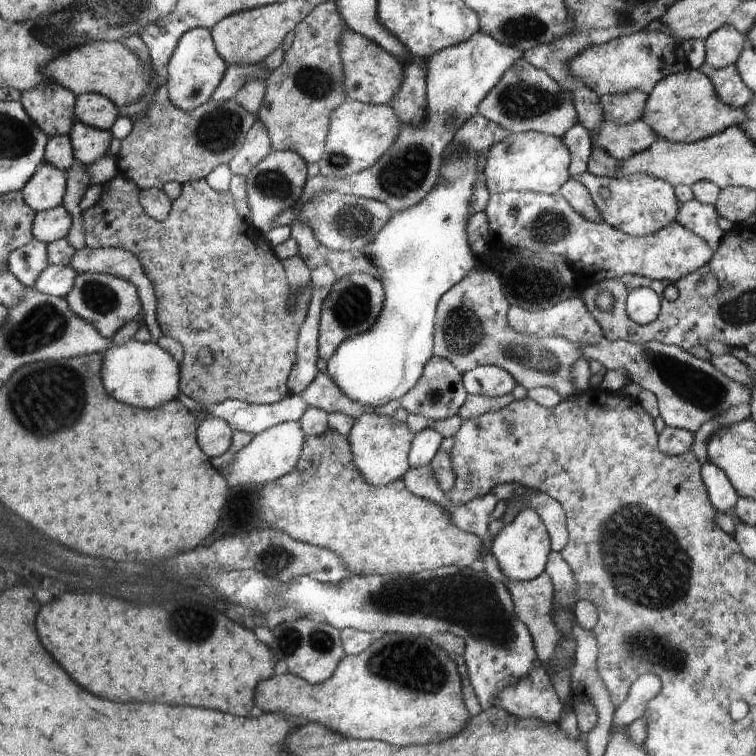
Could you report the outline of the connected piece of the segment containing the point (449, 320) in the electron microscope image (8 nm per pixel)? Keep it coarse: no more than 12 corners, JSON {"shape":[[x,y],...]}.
{"shape":[[474,269],[437,308],[433,356],[576,397],[581,346],[520,334],[501,278]]}

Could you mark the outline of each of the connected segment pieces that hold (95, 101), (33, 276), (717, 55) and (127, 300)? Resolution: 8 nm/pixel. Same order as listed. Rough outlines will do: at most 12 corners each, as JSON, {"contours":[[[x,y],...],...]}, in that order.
{"contours":[[[106,95],[78,97],[78,121],[110,131],[119,114]],[[36,238],[15,250],[10,271],[27,288],[50,265],[49,245]],[[734,26],[705,38],[705,64],[734,65],[747,38]],[[80,273],[74,312],[106,338],[144,305],[138,288],[104,273]]]}

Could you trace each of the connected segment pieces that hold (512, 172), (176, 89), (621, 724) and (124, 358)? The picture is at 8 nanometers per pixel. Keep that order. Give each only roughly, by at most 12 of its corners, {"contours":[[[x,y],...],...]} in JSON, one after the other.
{"contours":[[[509,133],[490,148],[490,194],[556,195],[572,178],[569,147]],[[211,29],[184,33],[167,65],[173,105],[192,112],[229,65]],[[656,674],[634,680],[615,707],[611,732],[642,719],[662,690]],[[154,342],[113,344],[106,392],[158,408],[180,392],[180,367]]]}

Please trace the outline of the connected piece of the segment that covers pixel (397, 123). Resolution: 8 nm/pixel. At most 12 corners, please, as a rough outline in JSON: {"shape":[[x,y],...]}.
{"shape":[[348,98],[330,112],[319,174],[346,178],[394,144],[393,107]]}

